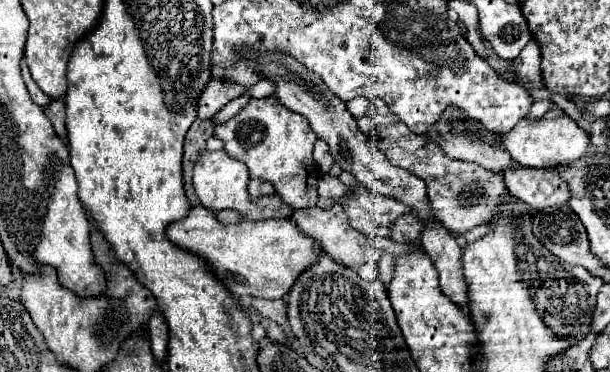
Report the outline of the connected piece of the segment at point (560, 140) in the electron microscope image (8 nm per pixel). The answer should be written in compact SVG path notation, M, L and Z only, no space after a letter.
M560 108L550 110L542 118L524 118L510 132L496 138L496 146L506 150L514 162L530 168L556 168L558 164L574 162L584 156L588 134Z

